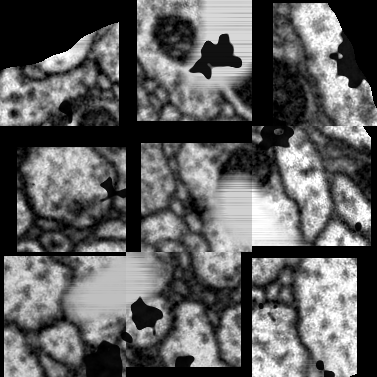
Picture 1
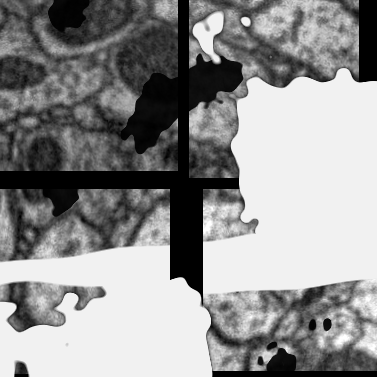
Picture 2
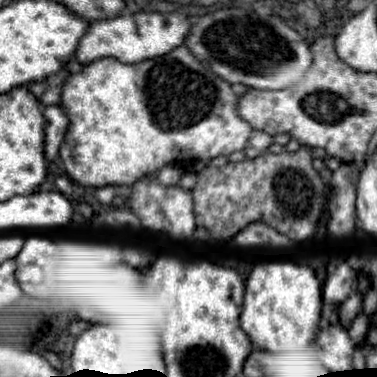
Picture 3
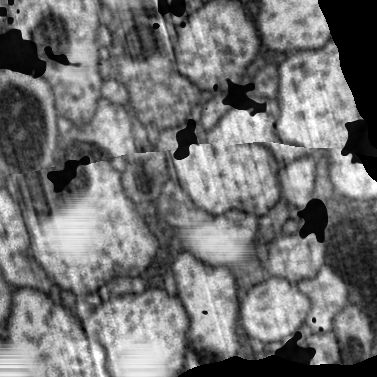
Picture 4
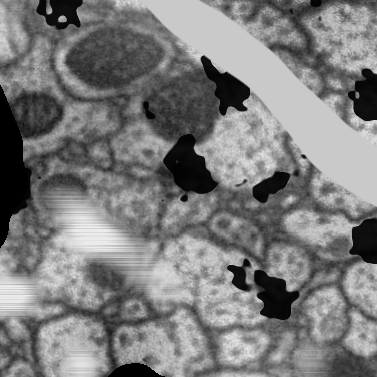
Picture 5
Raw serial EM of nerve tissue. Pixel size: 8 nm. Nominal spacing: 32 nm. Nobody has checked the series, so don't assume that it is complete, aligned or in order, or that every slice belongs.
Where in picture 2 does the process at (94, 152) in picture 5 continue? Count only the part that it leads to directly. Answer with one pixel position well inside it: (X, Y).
(85, 115)

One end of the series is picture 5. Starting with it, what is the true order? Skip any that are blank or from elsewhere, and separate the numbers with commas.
5, 3, 1, 4, 2

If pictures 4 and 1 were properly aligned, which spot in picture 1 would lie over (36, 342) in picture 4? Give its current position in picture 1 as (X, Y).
(341, 287)

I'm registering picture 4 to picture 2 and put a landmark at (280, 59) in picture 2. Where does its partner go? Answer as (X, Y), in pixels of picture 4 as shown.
(70, 310)

